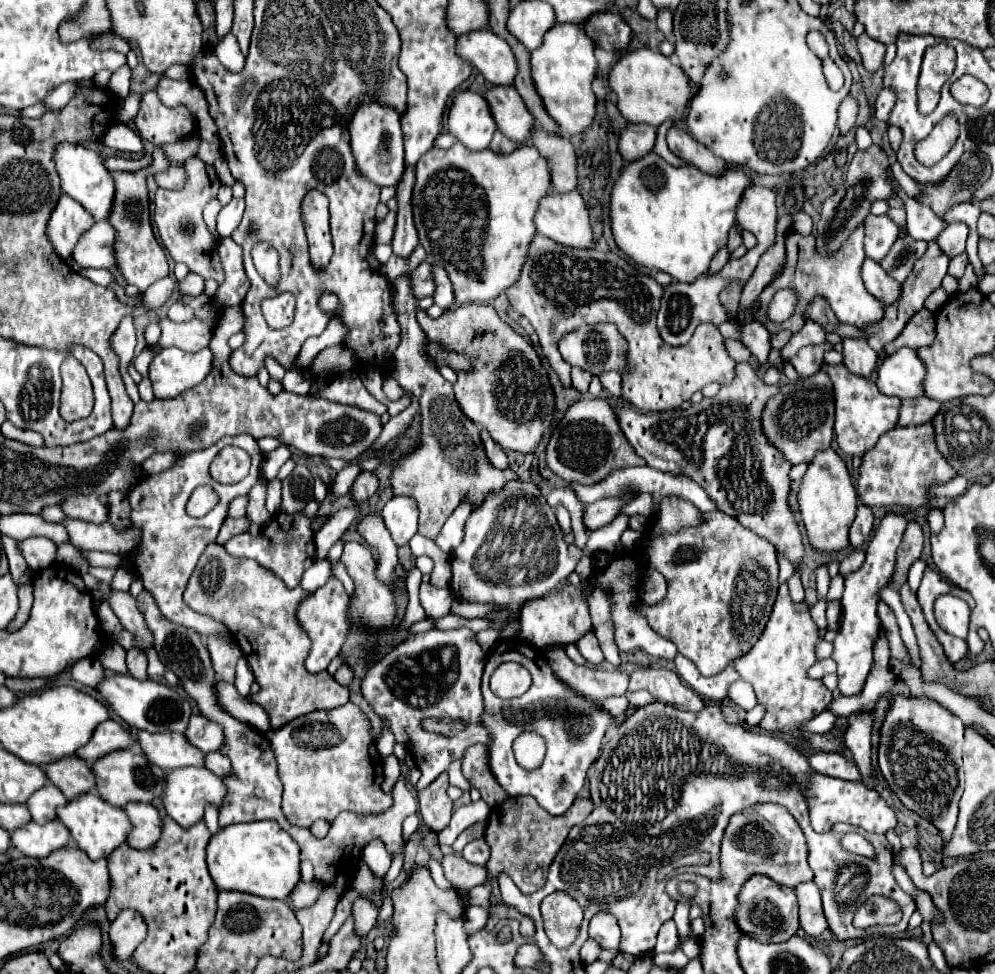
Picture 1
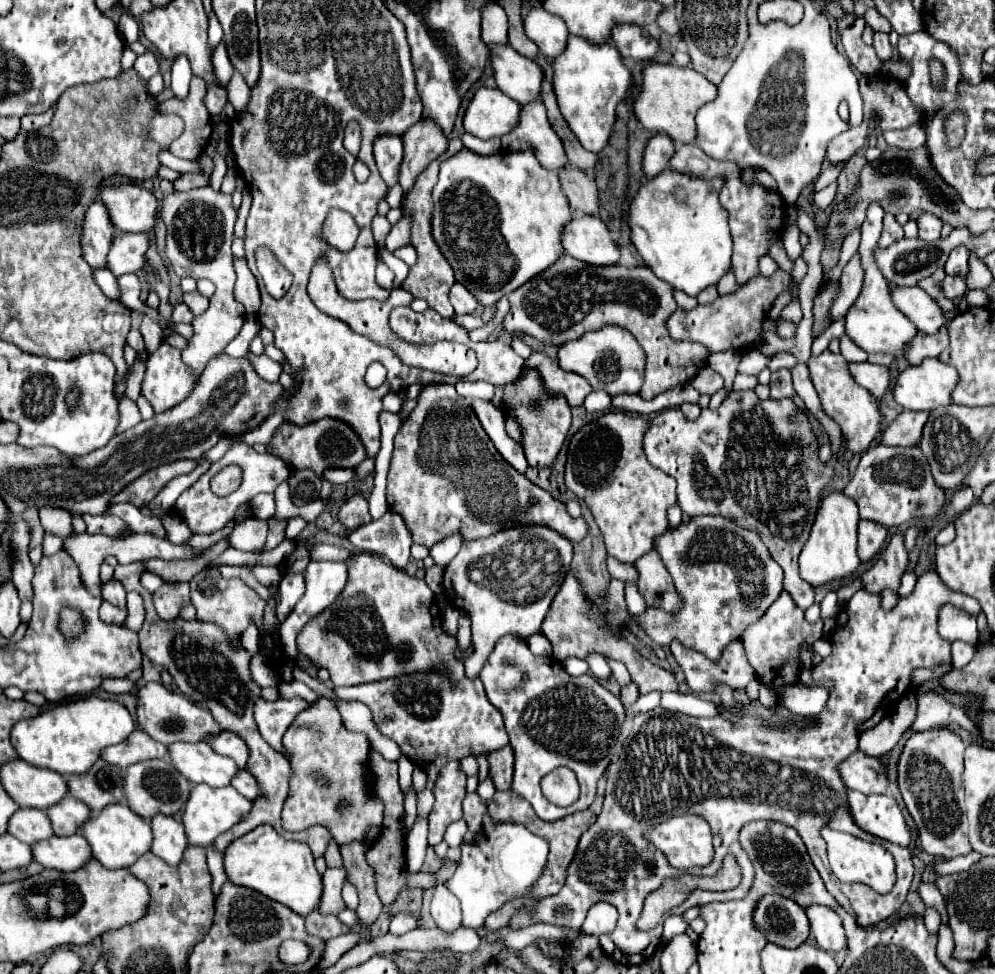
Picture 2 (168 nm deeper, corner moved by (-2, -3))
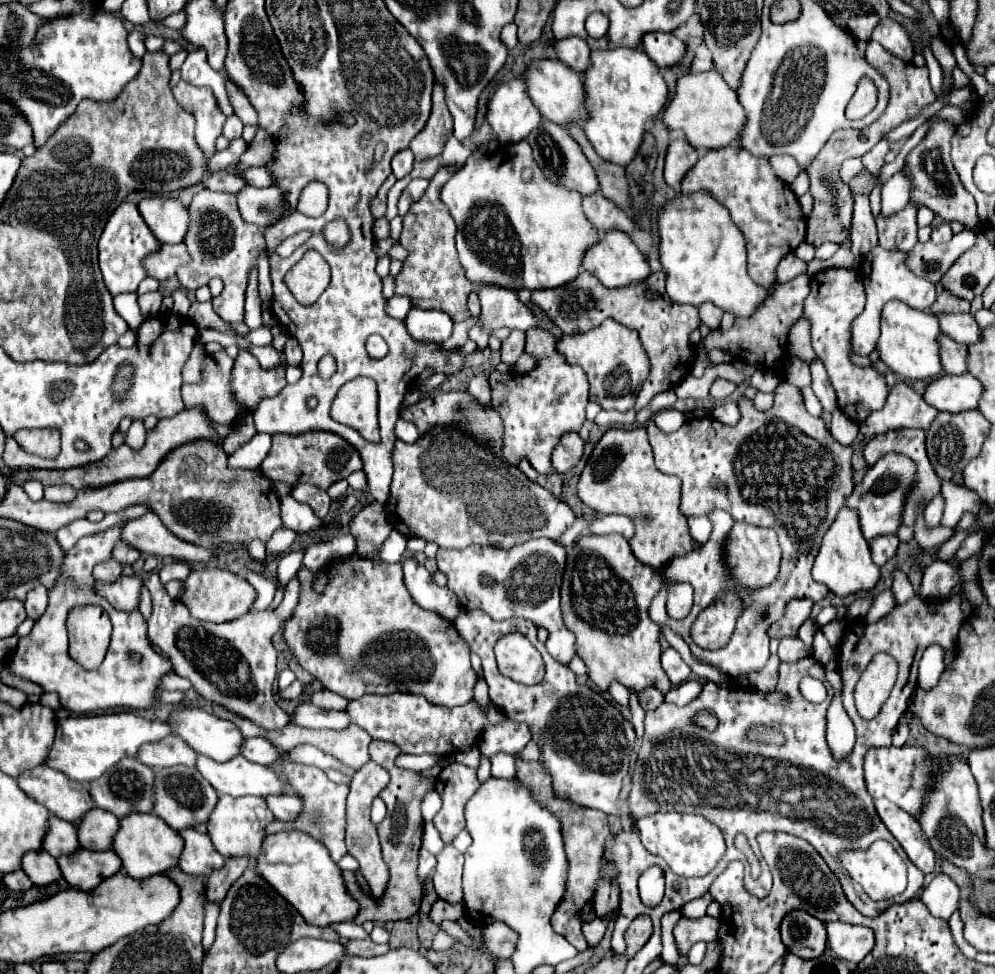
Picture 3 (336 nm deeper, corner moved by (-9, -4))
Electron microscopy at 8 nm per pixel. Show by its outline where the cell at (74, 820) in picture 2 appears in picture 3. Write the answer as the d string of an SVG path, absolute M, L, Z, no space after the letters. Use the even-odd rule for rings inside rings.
M92 808L86 816L82 816L82 820L78 820L78 824L74 822L74 826L82 848L108 850L118 828L118 818L112 816L112 812L104 812L102 808Z

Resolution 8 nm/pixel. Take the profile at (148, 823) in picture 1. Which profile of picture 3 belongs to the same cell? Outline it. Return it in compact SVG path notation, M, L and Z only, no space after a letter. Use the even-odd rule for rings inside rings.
M182 828L178 832L180 832L180 838L184 840L178 866L186 874L208 876L214 868L220 868L222 856L214 850L208 834L200 832L198 828Z

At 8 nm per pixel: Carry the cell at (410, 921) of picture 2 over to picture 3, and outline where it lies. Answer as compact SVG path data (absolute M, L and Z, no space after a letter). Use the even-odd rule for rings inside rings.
M438 900L438 902L432 906L428 918L430 918L430 922L440 924L440 922L444 922L444 920L458 920L458 918L462 918L462 914L464 914L462 904L448 904L446 900Z

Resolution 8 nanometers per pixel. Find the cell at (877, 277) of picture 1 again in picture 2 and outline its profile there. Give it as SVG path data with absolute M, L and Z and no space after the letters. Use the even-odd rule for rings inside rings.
M897 287L891 291L893 303L919 327L923 333L937 333L947 325L945 311L919 287Z

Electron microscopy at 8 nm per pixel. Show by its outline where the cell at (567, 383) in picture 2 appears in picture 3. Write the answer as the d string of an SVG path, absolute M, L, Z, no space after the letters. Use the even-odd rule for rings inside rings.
M530 328L526 334L526 352L536 358L536 368L532 372L508 376L498 372L490 374L492 404L496 406L496 412L504 424L502 456L514 464L526 456L536 472L552 474L554 470L550 466L550 454L556 446L556 440L560 440L564 432L578 432L586 420L590 384L586 372L580 366L566 364L564 356L556 348L556 338L550 332Z

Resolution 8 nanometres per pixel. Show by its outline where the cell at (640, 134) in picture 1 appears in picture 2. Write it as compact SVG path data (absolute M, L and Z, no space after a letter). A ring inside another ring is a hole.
M657 133L649 139L645 147L645 157L643 157L643 169L647 179L653 179L653 175L659 175L669 167L669 159L675 155L675 143L663 133Z

